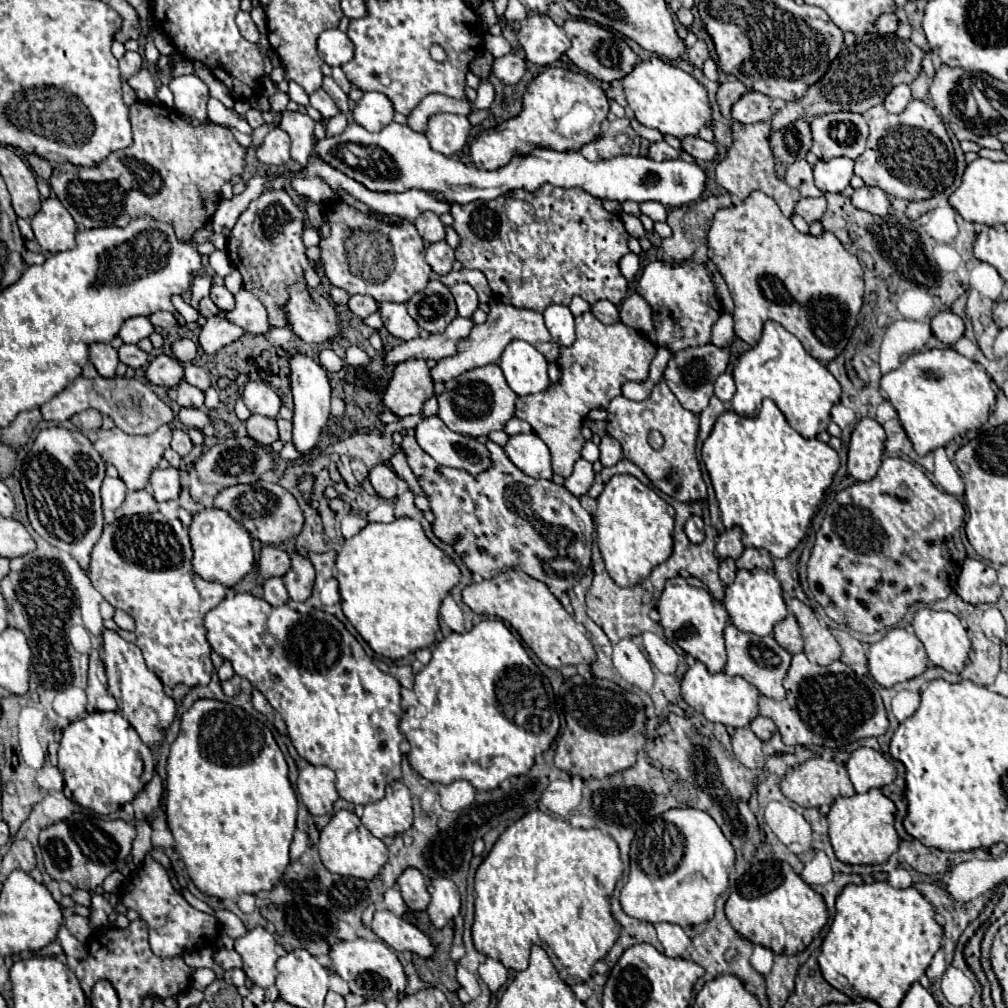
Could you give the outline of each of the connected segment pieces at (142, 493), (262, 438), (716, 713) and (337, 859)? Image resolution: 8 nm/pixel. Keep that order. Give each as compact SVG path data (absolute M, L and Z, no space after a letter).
M148 488L144 490L136 490L136 492L128 492L126 500L122 504L122 508L116 510L116 516L126 516L126 514L150 514L156 512L158 504L152 496L152 492Z
M254 414L246 420L246 432L248 436L252 436L256 442L270 446L274 440L278 440L278 426L274 418L262 416L262 414Z
M694 662L682 678L684 700L710 722L720 722L724 726L742 728L748 726L758 716L758 696L760 692L740 676L728 676L726 672L710 674L702 662Z
M340 810L338 814L334 814L334 818L320 832L318 854L322 864L330 872L340 876L354 876L362 880L372 880L378 874L378 870L388 862L386 844L376 836L372 836L370 830L360 822L360 818L348 810Z

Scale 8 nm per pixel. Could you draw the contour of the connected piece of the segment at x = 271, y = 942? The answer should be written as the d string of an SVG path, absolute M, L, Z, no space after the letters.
M262 926L250 930L242 938L236 938L234 950L242 956L244 972L246 976L262 988L270 988L276 980L276 952L274 952L276 940L270 932L266 932Z

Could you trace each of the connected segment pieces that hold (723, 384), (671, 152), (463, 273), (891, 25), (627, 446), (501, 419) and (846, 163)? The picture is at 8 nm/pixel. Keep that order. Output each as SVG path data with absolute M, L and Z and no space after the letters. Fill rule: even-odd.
M722 374L716 378L714 382L714 394L722 400L722 402L730 402L734 396L736 388L734 388L734 380L730 374Z
M664 140L662 142L656 142L650 146L650 154L648 154L652 160L660 162L660 160L674 160L674 158L680 158L680 150L674 150L672 146L668 146Z
M462 268L460 272L452 270L448 276L442 276L440 282L446 286L452 286L456 282L468 282L478 292L480 302L490 302L490 298L492 298L492 290L488 286L488 280L480 270L468 270L468 268Z
M884 14L876 20L876 30L880 34L890 34L898 30L898 22L896 22L896 14Z
M664 380L654 384L650 398L642 402L628 400L624 396L614 398L608 406L606 430L622 444L624 458L634 462L660 492L680 502L696 502L706 498L706 484L702 480L700 464L696 458L698 416L680 406ZM652 430L658 430L664 436L664 446L660 450L654 450L648 444L648 434Z
M498 364L468 370L446 384L446 390L438 396L438 418L454 432L468 436L488 436L490 432L504 430L510 418L516 414L516 392L506 384L506 378Z
M832 158L818 160L814 166L814 180L822 192L842 192L854 174L854 160L850 158Z

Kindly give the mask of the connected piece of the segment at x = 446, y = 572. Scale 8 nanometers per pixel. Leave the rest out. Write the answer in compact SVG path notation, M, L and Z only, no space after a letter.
M396 518L390 524L368 524L360 534L344 540L336 558L336 568L344 616L376 654L392 660L404 658L418 648L434 644L434 634L440 630L440 602L460 582L462 576L456 562L442 548L428 540L422 524L414 518Z

